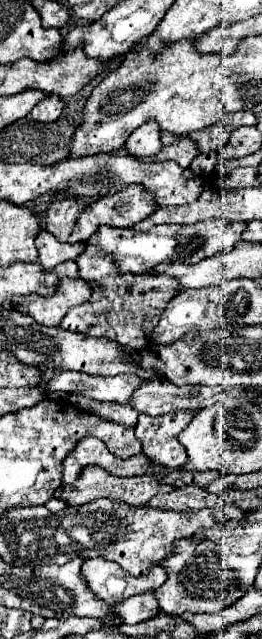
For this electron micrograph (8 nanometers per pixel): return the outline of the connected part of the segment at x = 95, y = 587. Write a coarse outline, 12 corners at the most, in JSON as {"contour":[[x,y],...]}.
{"contour":[[87,558],[81,574],[89,590],[109,604],[167,580],[163,566],[133,578],[119,564]]}

